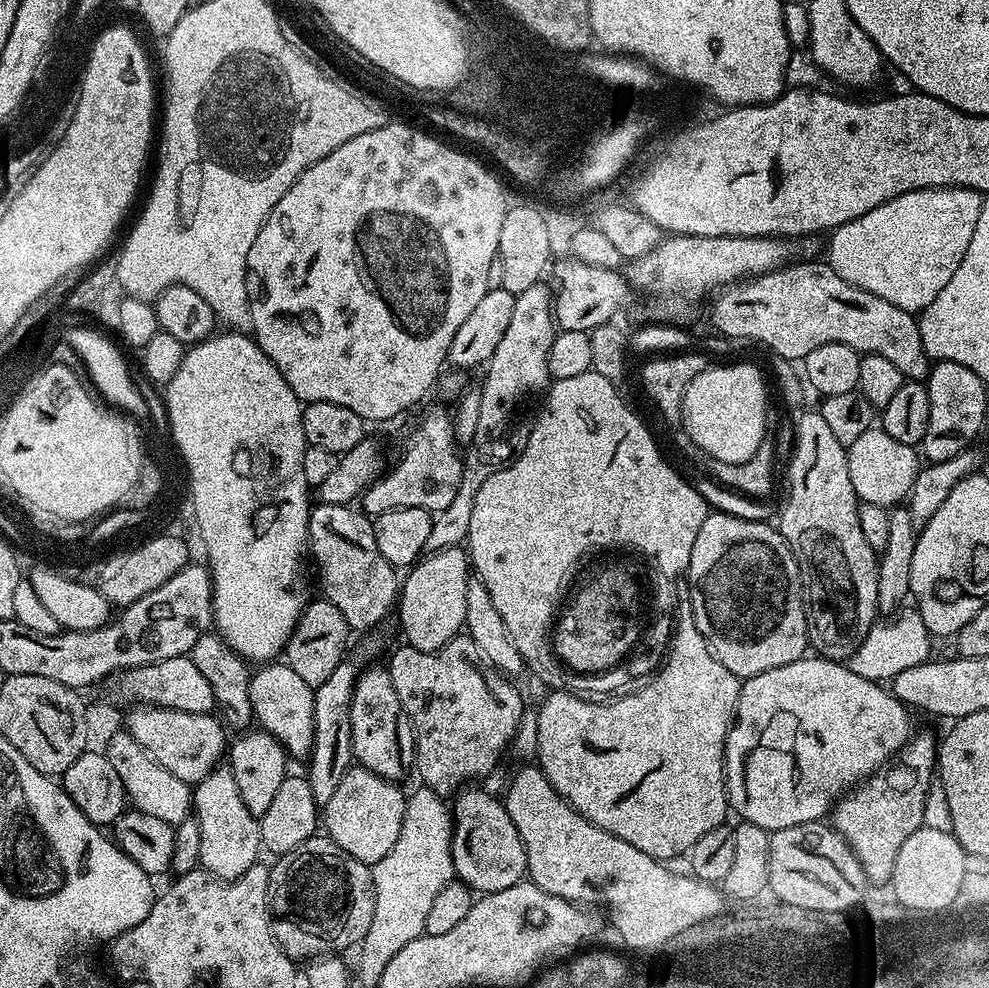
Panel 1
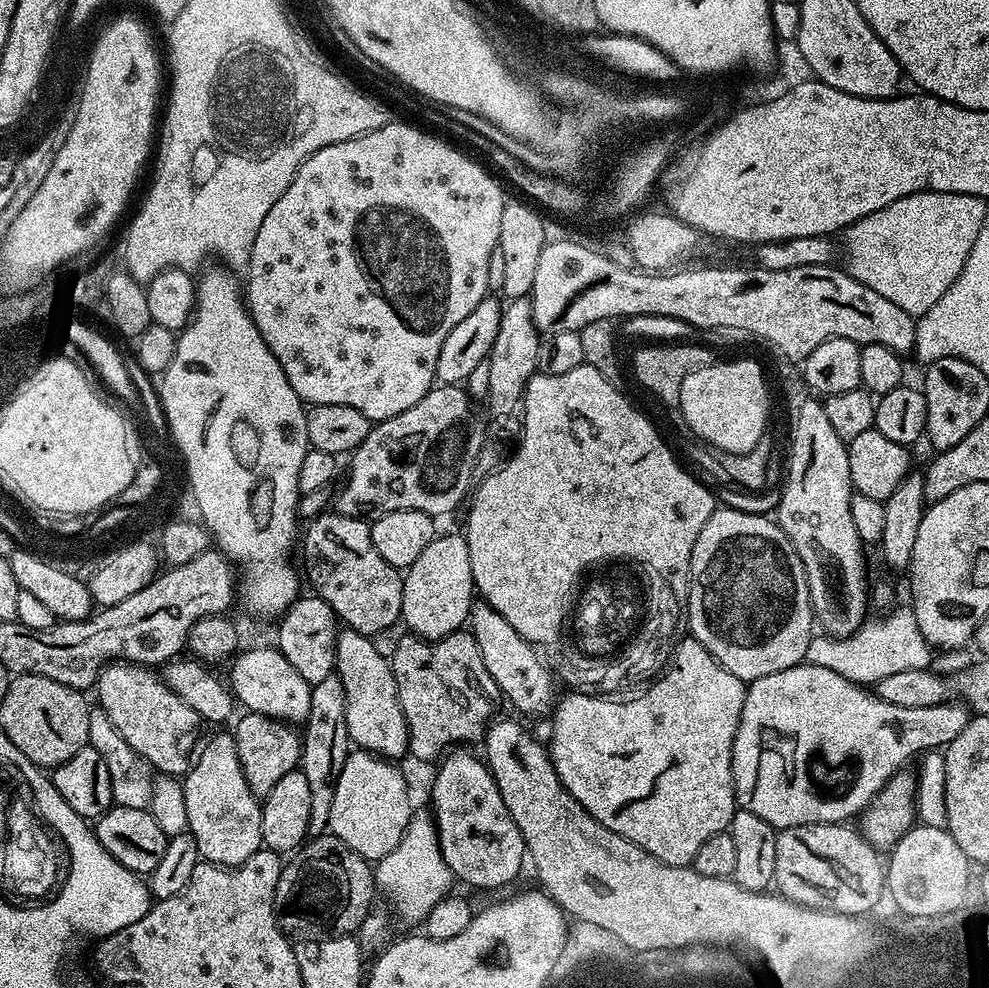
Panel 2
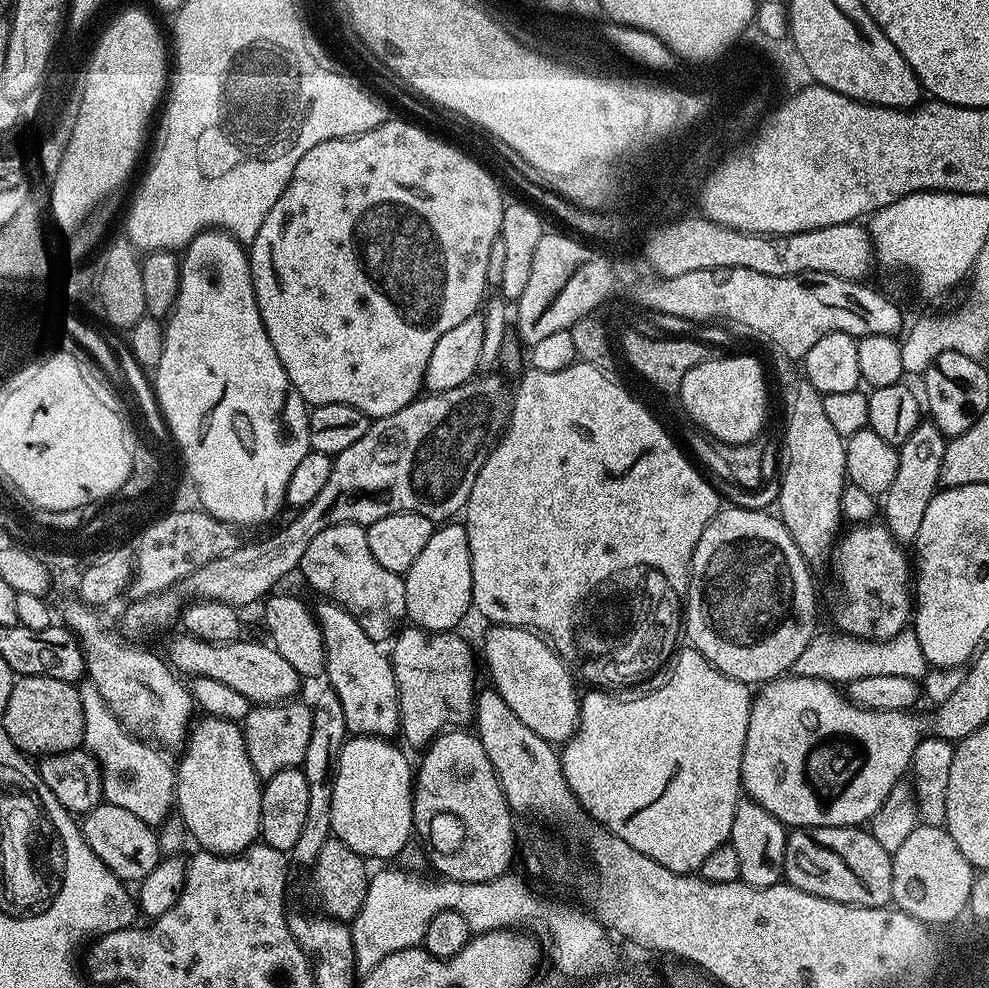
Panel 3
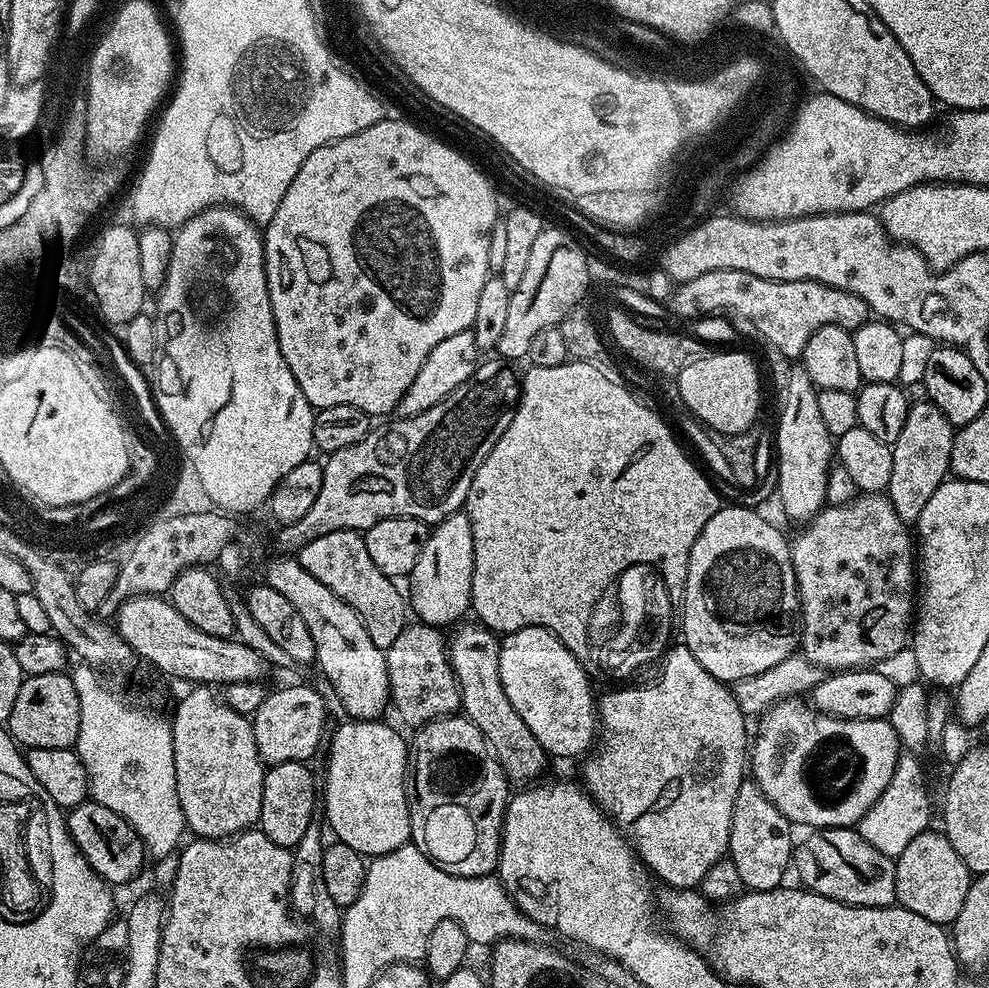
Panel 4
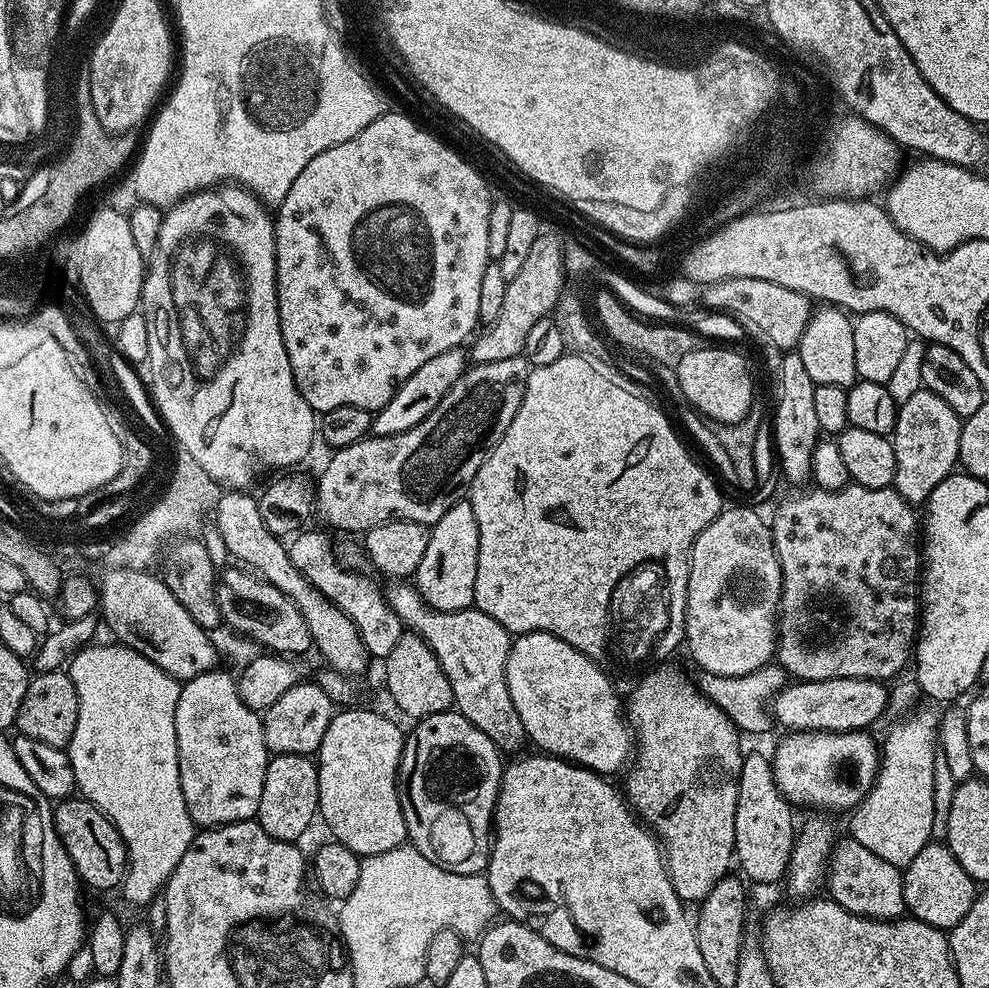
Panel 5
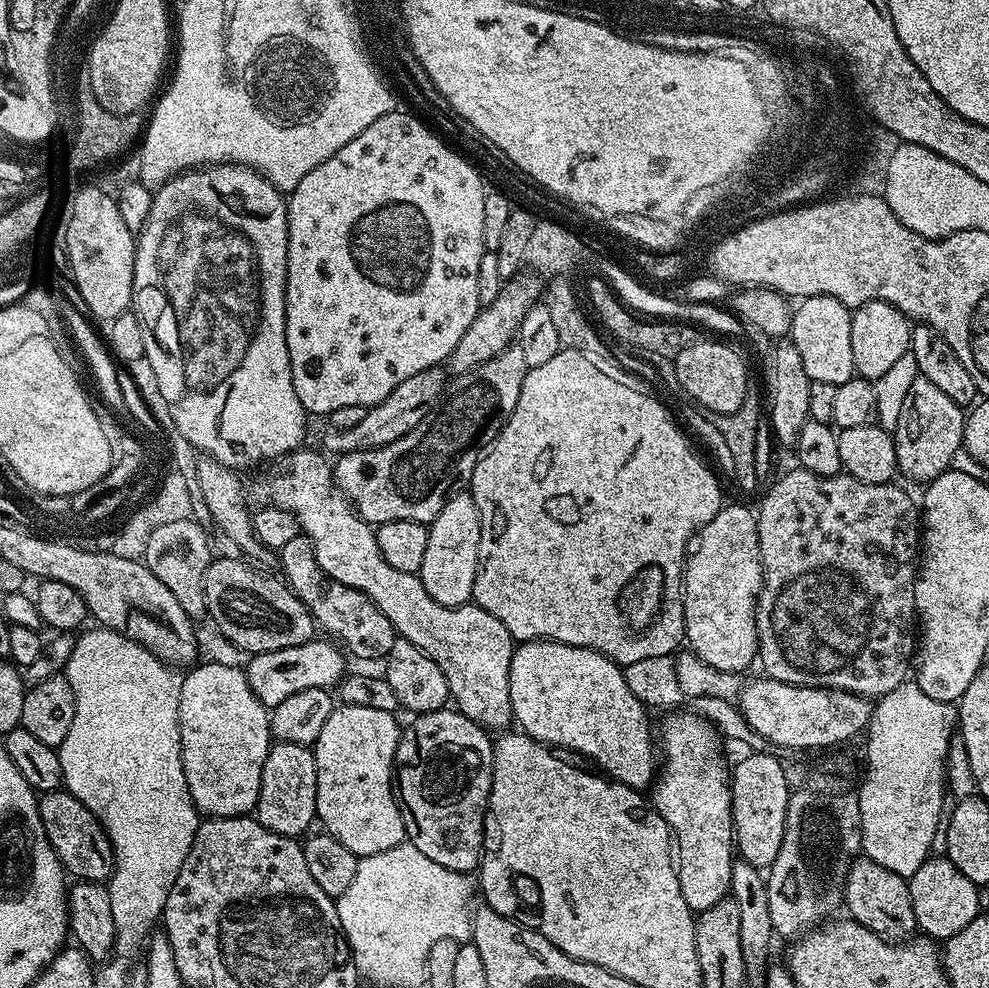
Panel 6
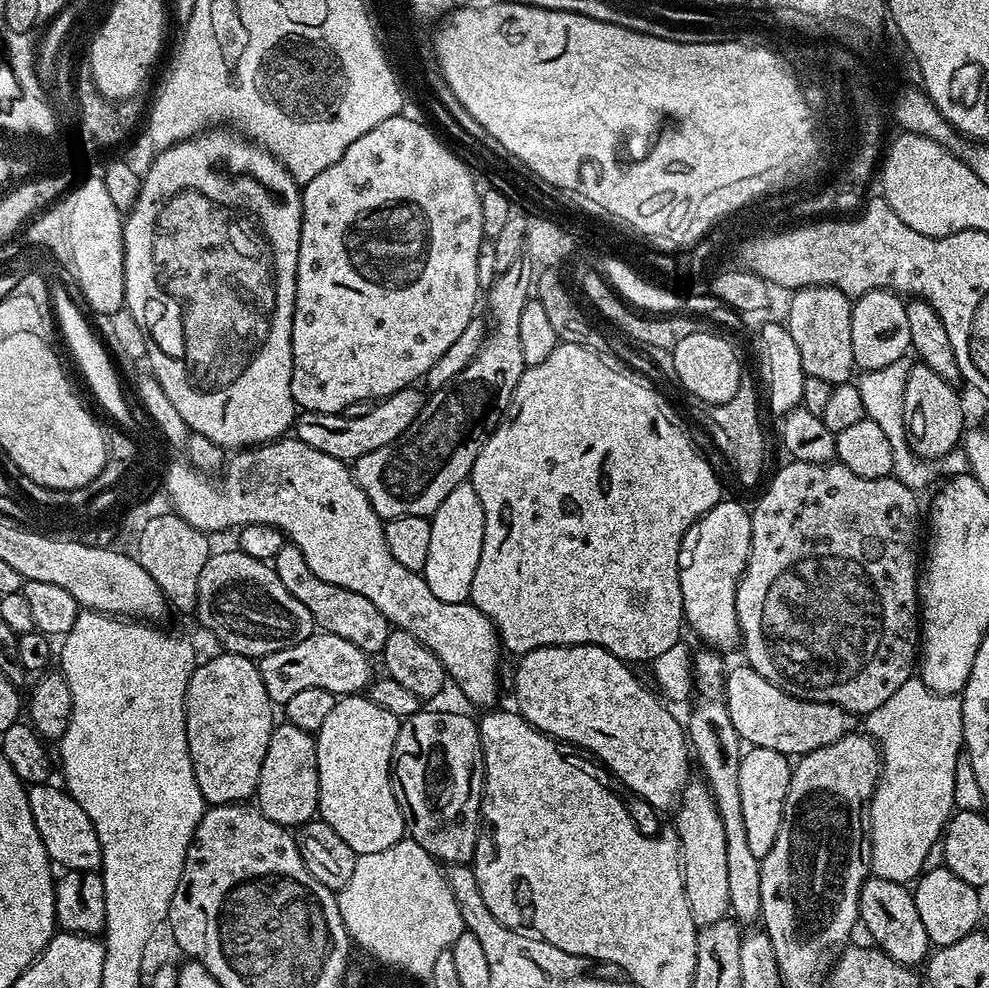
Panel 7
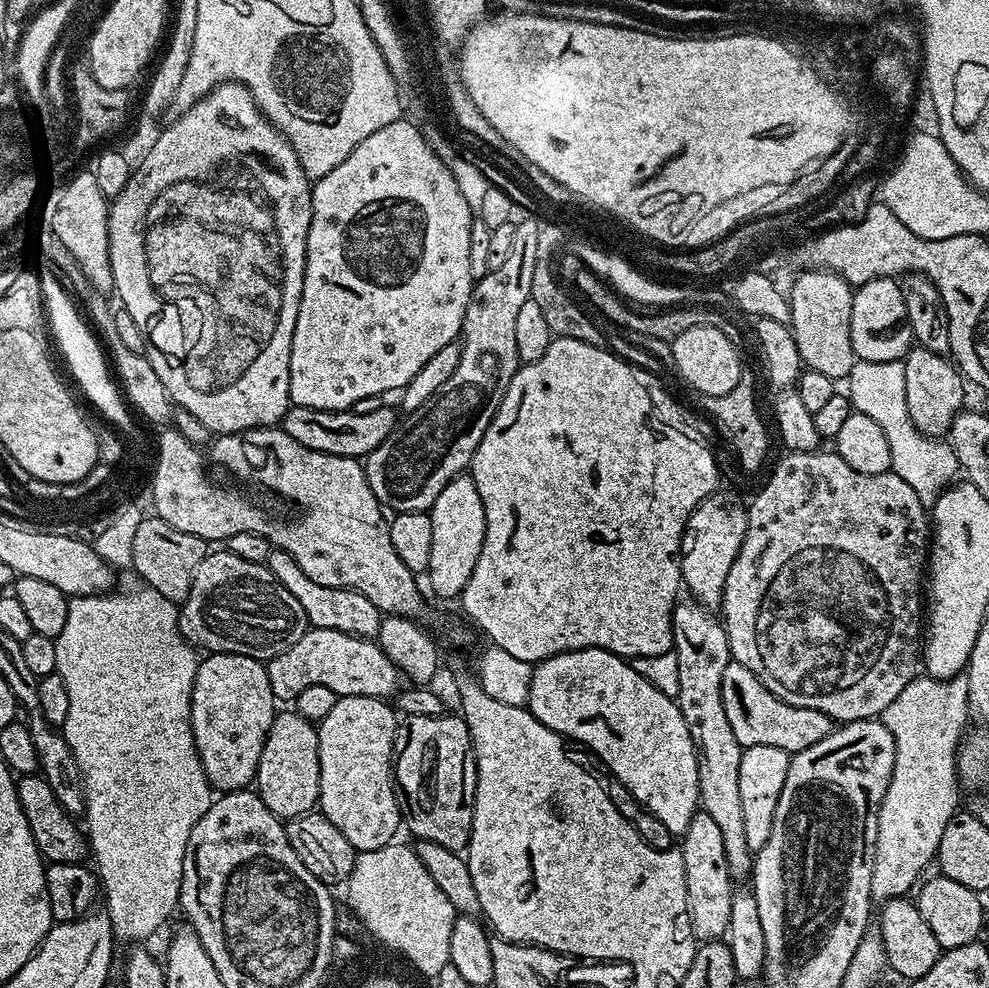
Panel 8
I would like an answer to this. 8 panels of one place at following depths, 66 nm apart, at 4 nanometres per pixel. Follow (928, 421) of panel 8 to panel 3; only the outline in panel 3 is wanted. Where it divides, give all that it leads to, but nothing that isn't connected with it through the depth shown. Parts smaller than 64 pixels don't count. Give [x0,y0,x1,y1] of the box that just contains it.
[882,422,948,546]

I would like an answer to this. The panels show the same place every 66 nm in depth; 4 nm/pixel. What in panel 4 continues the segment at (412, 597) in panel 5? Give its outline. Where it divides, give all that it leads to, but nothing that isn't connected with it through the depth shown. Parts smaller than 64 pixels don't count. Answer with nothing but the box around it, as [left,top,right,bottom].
[448,622,550,782]

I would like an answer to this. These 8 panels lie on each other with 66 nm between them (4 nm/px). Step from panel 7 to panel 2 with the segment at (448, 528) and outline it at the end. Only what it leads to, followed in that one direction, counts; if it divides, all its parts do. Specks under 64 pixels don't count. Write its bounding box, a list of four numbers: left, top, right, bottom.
[402,535,474,640]

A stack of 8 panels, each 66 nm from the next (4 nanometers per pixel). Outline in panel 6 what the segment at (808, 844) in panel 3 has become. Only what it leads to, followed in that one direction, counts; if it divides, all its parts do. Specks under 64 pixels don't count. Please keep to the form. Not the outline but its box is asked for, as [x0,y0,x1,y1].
[843,858,917,942]

